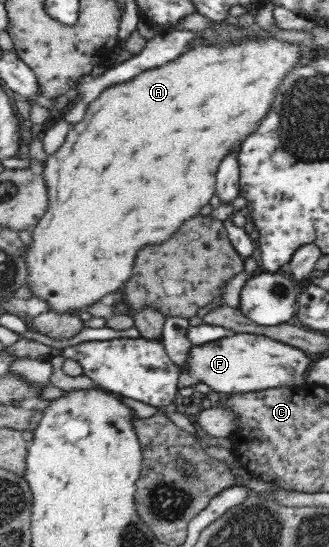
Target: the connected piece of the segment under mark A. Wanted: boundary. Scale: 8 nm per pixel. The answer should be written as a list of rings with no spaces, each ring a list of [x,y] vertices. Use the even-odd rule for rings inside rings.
[[[240,38],[227,46],[192,44],[184,54],[172,62],[142,71],[142,74],[138,74],[136,78],[128,80],[128,82],[108,86],[94,102],[90,102],[82,120],[70,127],[58,150],[48,155],[45,162],[43,177],[50,204],[48,204],[46,214],[38,220],[38,226],[32,230],[32,246],[25,250],[26,267],[29,272],[27,284],[33,296],[40,300],[46,300],[49,310],[52,312],[79,314],[86,306],[92,306],[95,302],[100,301],[102,296],[106,296],[110,292],[116,293],[119,287],[123,287],[130,280],[132,268],[134,268],[134,258],[140,248],[168,240],[182,226],[182,222],[186,222],[190,216],[196,216],[200,212],[200,208],[210,202],[210,198],[214,194],[214,176],[216,176],[222,156],[228,150],[232,150],[236,144],[240,146],[240,142],[258,126],[258,122],[266,116],[266,112],[274,100],[276,86],[282,82],[286,72],[290,72],[300,62],[302,45],[298,46],[288,42],[284,44],[284,42],[268,40],[268,38]]]

